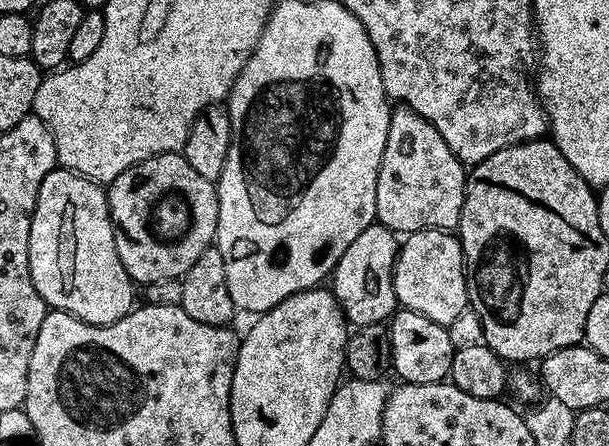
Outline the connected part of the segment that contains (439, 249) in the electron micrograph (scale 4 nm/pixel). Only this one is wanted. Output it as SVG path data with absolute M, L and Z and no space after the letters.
M424 229L408 234L400 242L393 268L395 295L400 308L410 309L446 327L464 315L469 305L469 288L465 282L465 256L460 236L444 229Z

